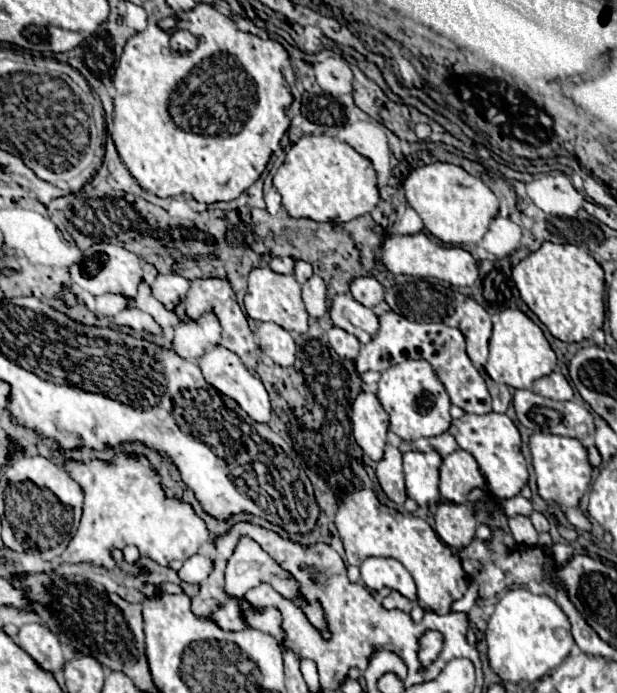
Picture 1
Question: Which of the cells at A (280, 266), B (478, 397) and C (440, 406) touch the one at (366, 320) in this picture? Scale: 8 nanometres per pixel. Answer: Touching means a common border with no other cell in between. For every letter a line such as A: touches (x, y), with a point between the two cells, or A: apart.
A: apart
B: touches (375, 332)
C: apart

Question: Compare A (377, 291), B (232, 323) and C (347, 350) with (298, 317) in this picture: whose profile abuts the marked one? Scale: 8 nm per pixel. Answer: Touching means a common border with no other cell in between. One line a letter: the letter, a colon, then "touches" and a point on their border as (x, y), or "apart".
A: apart
B: touches (244, 312)
C: apart

